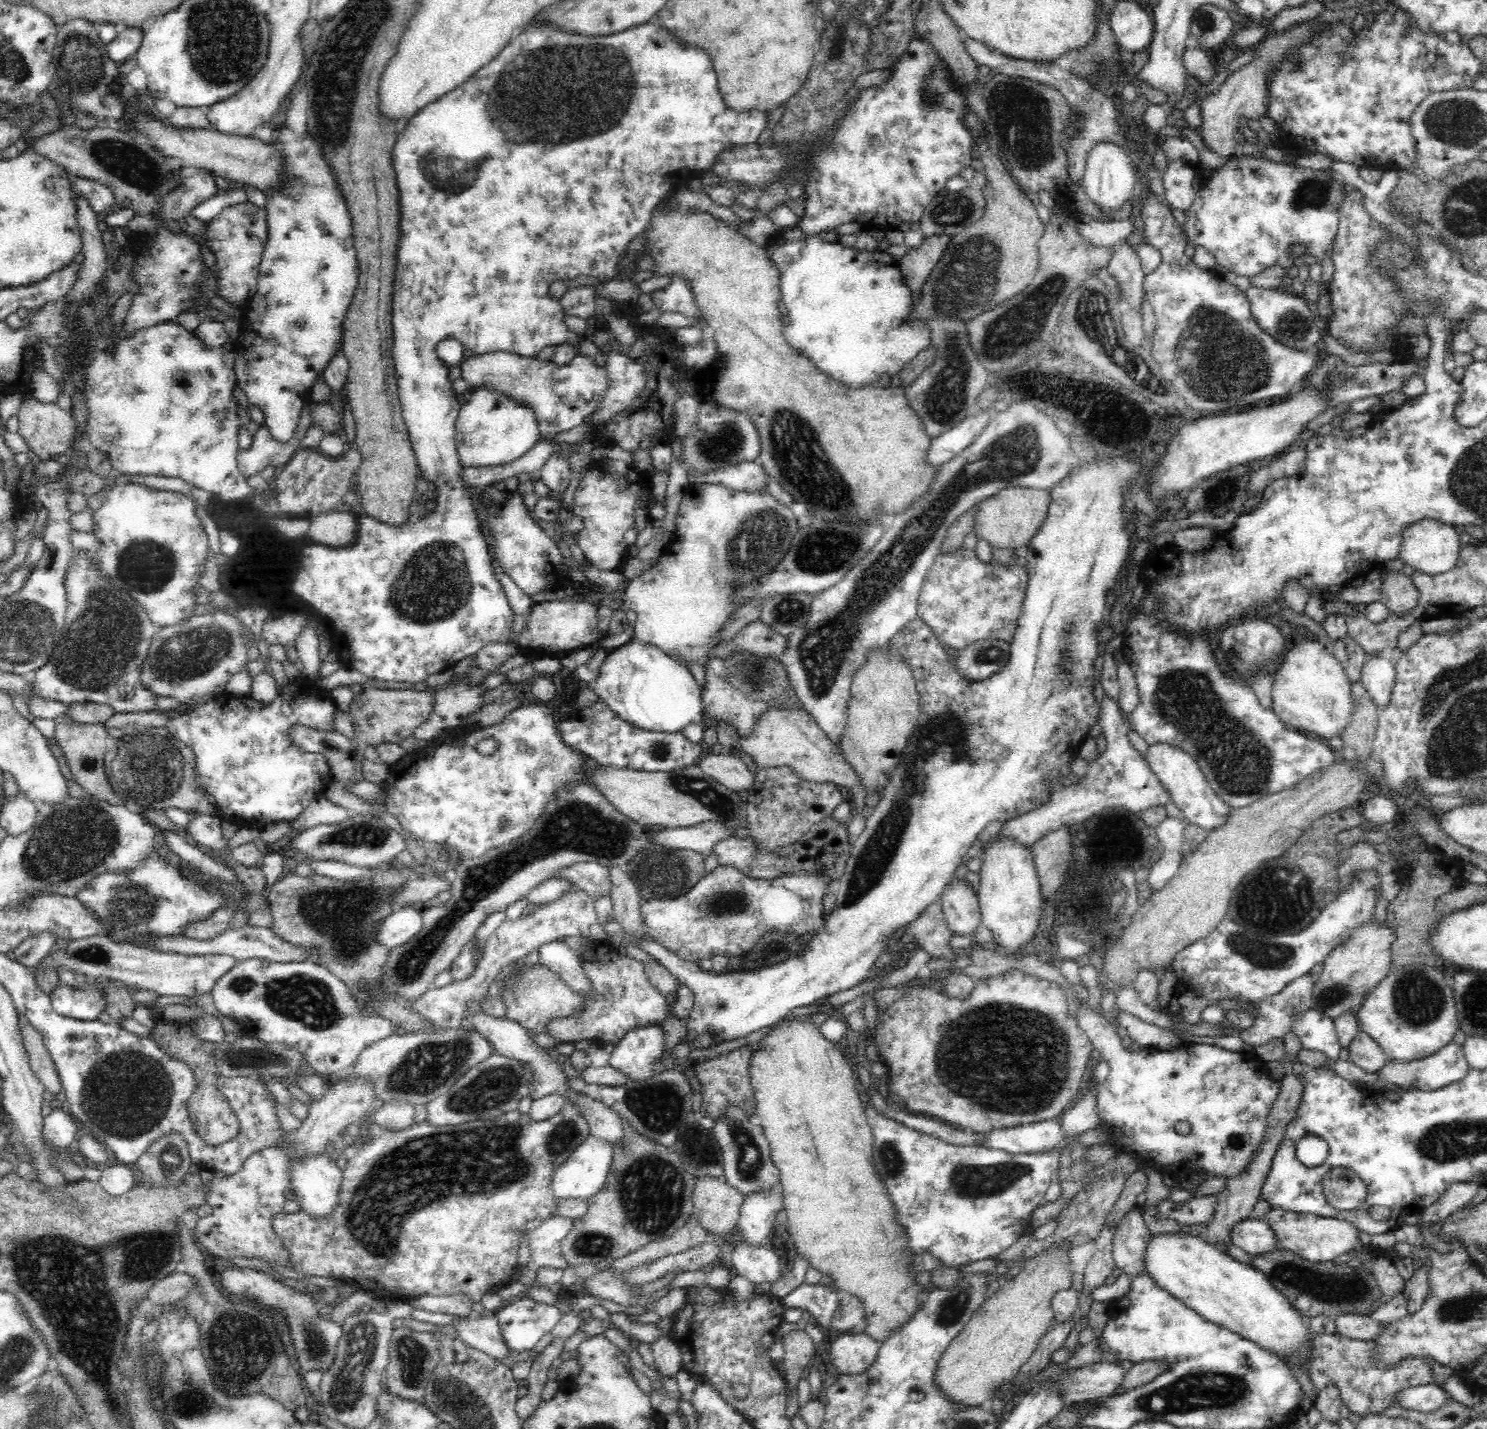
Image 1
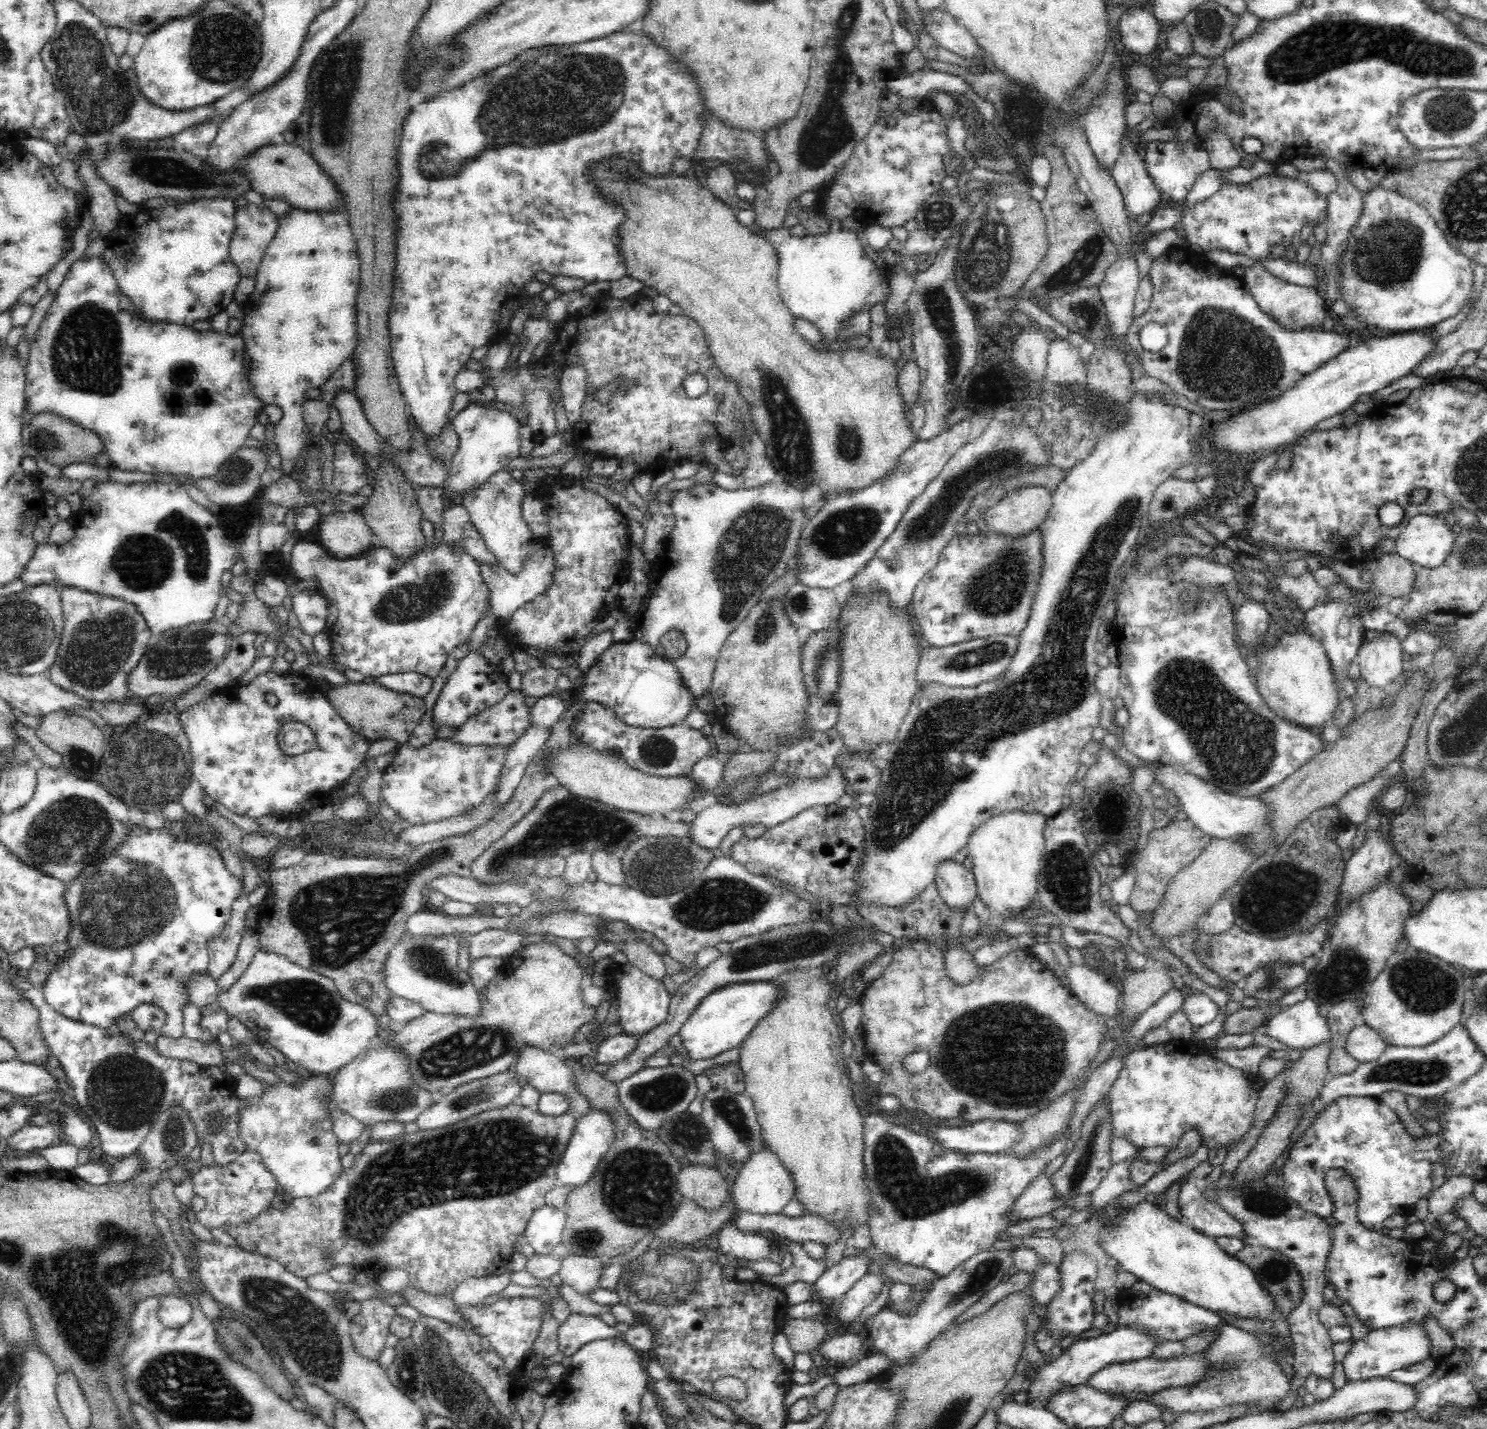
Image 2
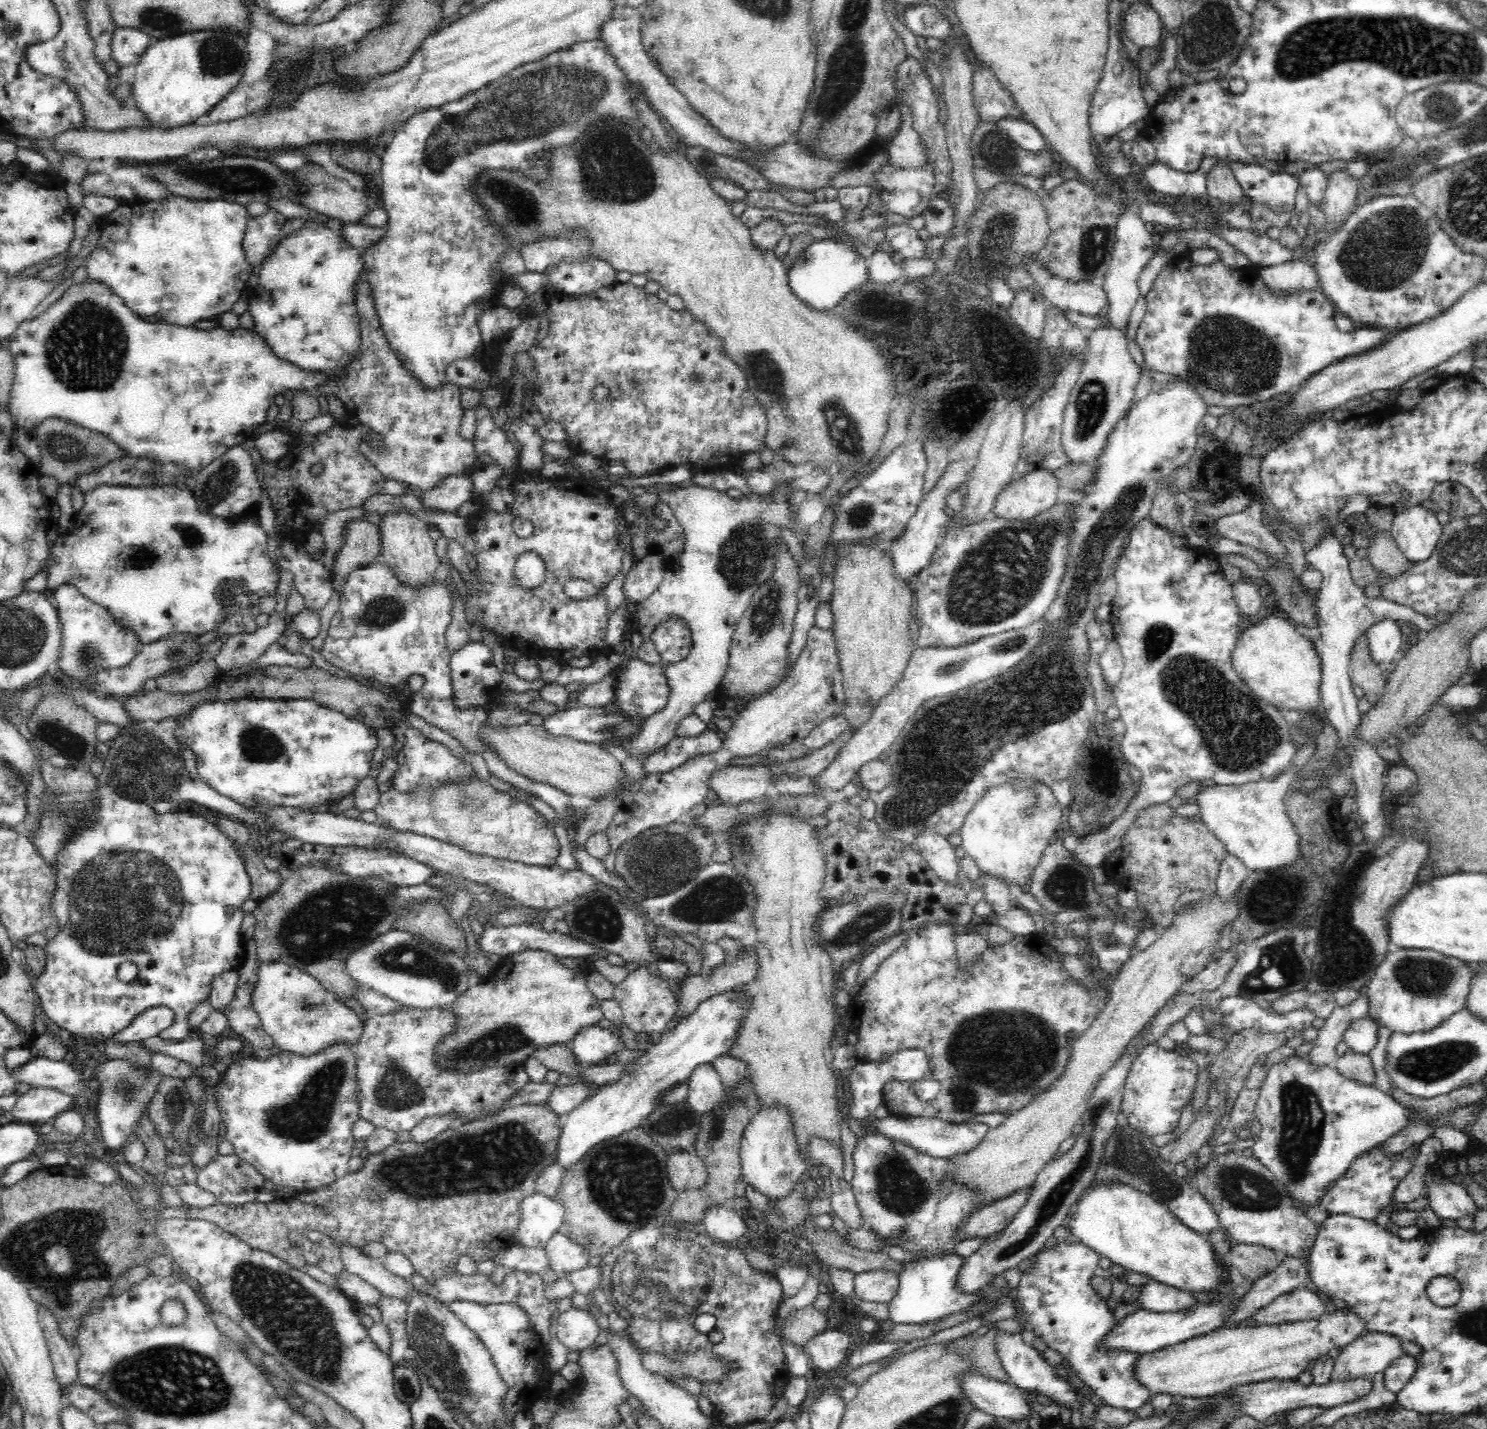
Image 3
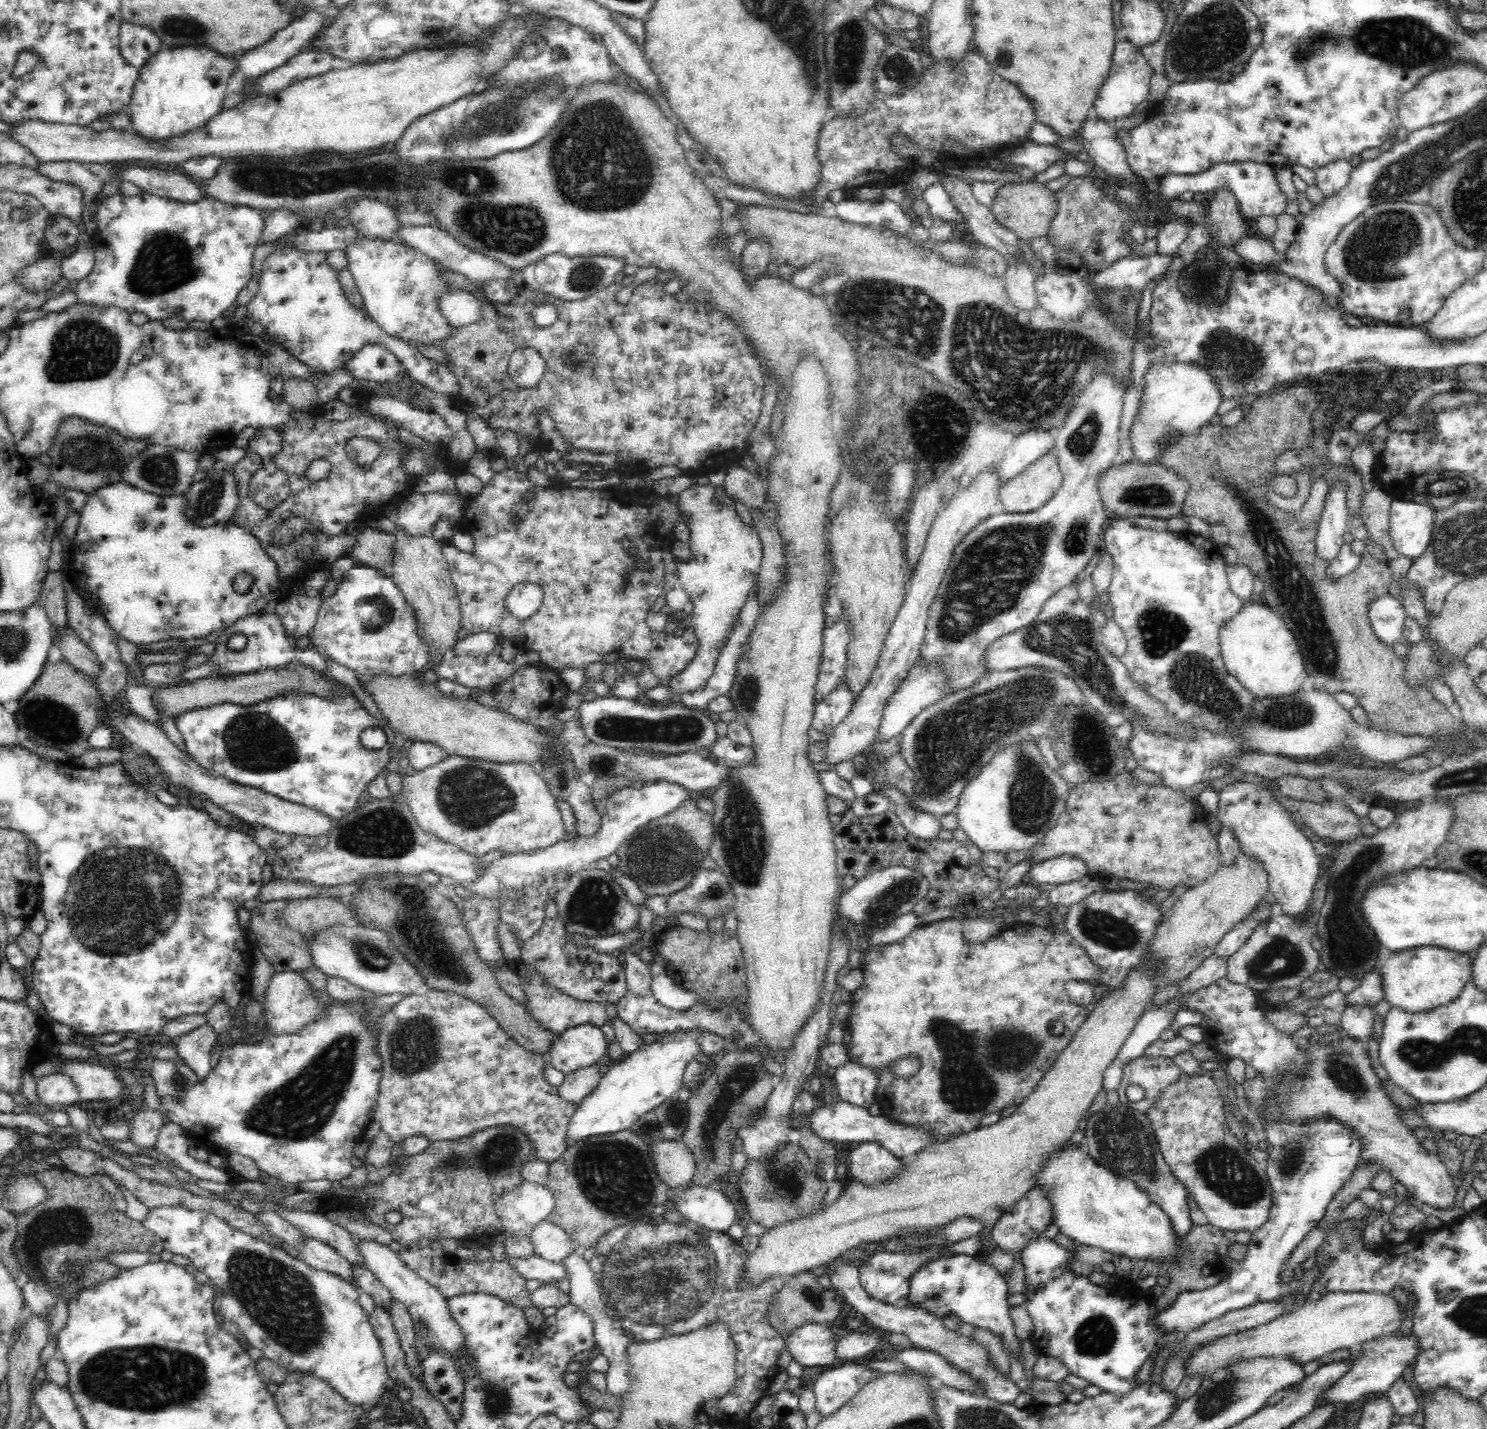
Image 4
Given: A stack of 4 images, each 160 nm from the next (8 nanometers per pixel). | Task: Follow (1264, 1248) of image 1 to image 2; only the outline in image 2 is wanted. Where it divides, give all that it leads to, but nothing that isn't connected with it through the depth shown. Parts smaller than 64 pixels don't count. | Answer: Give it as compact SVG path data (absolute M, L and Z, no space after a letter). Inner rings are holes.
M1182 1184L1179 1191L1179 1208L1185 1221L1206 1236L1238 1237L1244 1246L1248 1245L1247 1236L1243 1234L1243 1225L1216 1202L1206 1201L1196 1186Z

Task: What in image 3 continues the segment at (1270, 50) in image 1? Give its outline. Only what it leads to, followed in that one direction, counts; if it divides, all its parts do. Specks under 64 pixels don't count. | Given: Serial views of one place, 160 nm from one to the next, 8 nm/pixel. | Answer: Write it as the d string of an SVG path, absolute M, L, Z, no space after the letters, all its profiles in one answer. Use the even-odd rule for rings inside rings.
M1220 160L1207 174L1207 194L1223 205L1236 205L1243 196L1242 188L1227 160Z

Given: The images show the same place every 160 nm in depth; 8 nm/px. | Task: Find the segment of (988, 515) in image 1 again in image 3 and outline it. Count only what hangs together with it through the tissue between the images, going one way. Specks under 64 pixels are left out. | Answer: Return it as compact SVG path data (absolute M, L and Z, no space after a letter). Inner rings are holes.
M1034 469L1022 476L1022 479L1011 481L998 493L992 506L991 517L1000 517L1004 520L1030 520L1052 508L1060 499L1058 481L1053 471Z

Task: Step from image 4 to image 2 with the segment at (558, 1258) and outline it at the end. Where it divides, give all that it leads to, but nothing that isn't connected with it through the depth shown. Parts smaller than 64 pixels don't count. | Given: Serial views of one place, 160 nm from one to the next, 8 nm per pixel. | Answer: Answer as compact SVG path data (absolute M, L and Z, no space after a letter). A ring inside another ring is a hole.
M567 1254L561 1262L559 1276L564 1284L572 1286L578 1294L588 1295L600 1288L605 1267L598 1257Z

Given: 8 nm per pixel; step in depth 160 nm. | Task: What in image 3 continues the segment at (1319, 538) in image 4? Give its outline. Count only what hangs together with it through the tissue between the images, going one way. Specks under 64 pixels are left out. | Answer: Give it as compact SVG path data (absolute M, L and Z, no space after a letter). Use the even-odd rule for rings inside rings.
M1333 534L1322 539L1306 554L1308 564L1311 564L1309 566L1320 570L1322 574L1317 599L1317 619L1321 642L1318 651L1322 659L1320 708L1326 712L1324 715L1335 727L1339 743L1343 744L1344 752L1348 752L1351 759L1350 772L1355 788L1355 811L1362 821L1360 829L1363 840L1378 845L1390 831L1389 824L1386 823L1384 817L1386 812L1382 806L1382 792L1384 792L1386 772L1390 763L1380 757L1377 750L1371 748L1360 736L1358 724L1360 724L1361 713L1356 705L1358 697L1352 691L1353 683L1349 674L1351 652L1360 635L1366 634L1368 628L1378 624L1381 620L1402 621L1412 625L1422 634L1430 632L1430 628L1434 628L1438 620L1385 600L1378 591L1370 592L1356 586L1351 577L1353 562L1342 553L1342 548L1343 544Z

